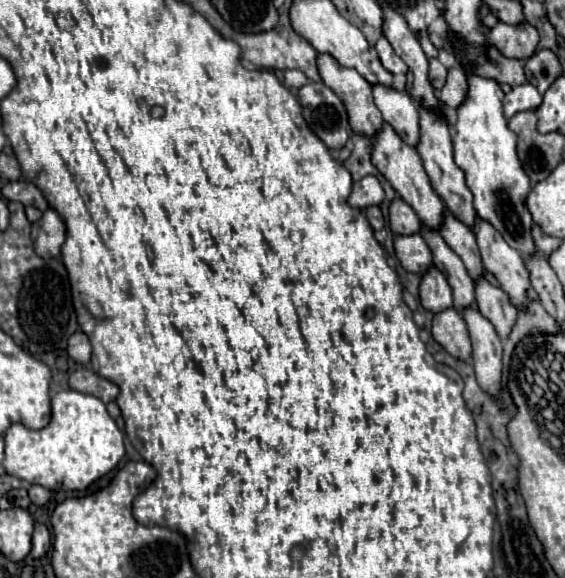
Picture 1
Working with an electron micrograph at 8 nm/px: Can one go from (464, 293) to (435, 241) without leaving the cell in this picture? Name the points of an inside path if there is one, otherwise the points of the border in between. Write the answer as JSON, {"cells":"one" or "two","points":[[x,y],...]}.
{"cells":"one","points":[[467,285]]}

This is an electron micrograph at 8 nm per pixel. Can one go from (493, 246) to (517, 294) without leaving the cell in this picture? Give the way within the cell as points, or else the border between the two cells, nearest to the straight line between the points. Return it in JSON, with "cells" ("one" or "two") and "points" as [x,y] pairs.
{"cells":"one","points":[[511,271]]}

